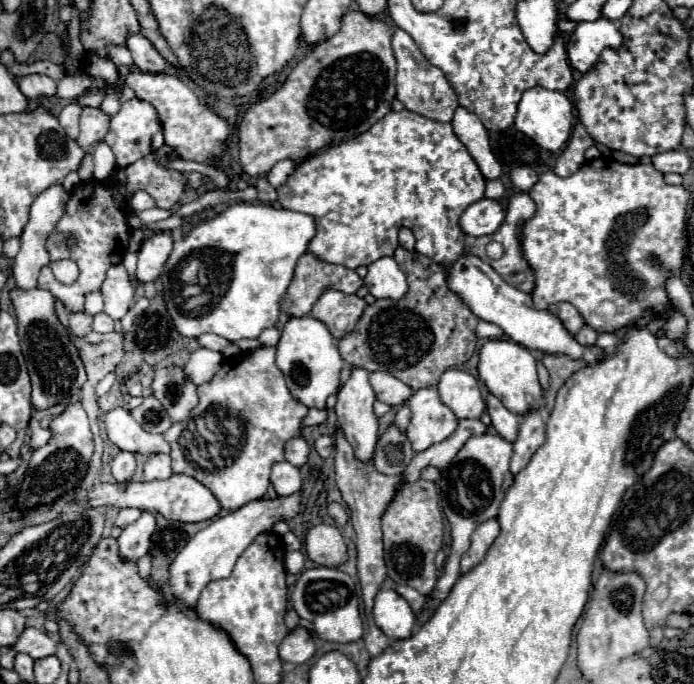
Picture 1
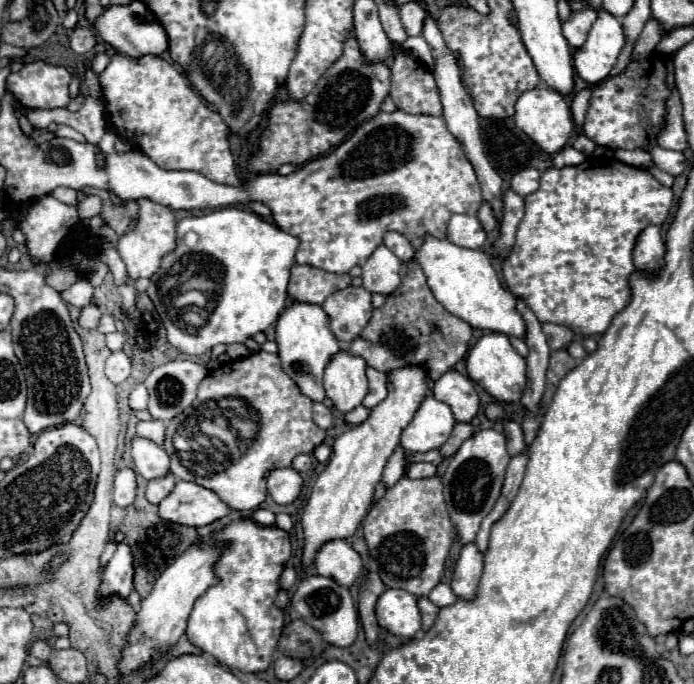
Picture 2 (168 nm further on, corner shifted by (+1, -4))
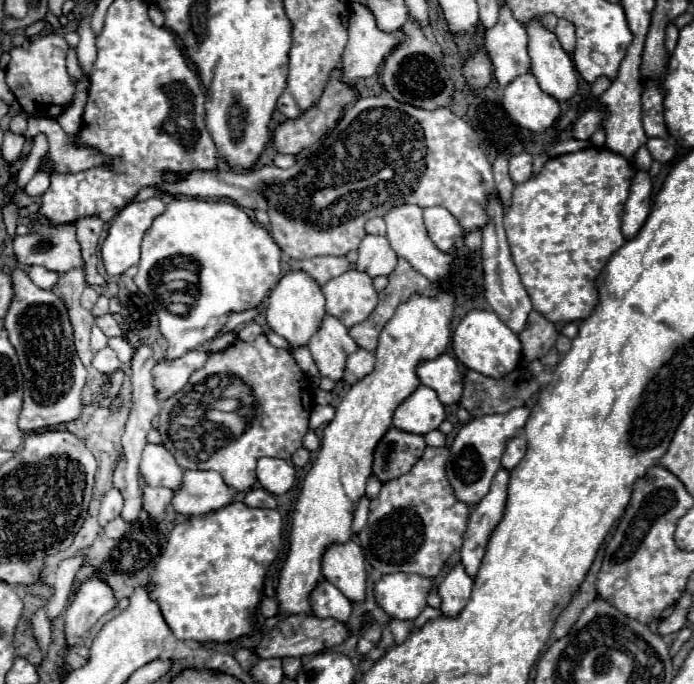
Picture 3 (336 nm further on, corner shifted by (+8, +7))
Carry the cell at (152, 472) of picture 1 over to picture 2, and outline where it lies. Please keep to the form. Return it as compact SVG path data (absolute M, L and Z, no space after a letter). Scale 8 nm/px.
M172 474L164 476L162 480L150 480L146 488L146 500L150 504L160 504L172 492L174 484L176 484L176 478Z

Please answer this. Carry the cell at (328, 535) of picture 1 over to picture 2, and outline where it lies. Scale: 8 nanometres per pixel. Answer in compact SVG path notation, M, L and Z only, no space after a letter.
M344 540L326 542L316 556L316 572L350 588L362 574L362 556Z

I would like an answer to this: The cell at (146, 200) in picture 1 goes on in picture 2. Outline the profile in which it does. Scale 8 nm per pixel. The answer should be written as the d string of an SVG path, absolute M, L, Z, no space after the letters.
M138 200L138 206L140 206L140 214L136 226L124 232L116 246L126 264L126 272L132 280L150 278L160 268L162 256L166 256L166 252L172 252L176 244L176 216L172 214L172 210L154 204L152 200Z

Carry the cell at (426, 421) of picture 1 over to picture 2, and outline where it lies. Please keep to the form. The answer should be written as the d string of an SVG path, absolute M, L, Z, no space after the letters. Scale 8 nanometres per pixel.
M426 396L412 422L404 428L400 444L408 454L440 448L448 440L454 424L456 420L450 406L434 396Z

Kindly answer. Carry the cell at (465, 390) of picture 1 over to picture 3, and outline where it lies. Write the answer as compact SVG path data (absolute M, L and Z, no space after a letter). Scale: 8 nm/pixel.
M447 353L425 361L417 367L419 381L431 389L437 391L439 401L443 405L455 405L459 403L463 395L463 377L459 373L459 365L455 359L451 359Z

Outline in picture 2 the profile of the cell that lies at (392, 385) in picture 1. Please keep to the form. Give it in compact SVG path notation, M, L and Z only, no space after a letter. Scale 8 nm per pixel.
M366 368L366 376L368 376L368 394L362 400L362 404L366 408L374 408L374 404L380 404L386 398L386 374L374 368Z

